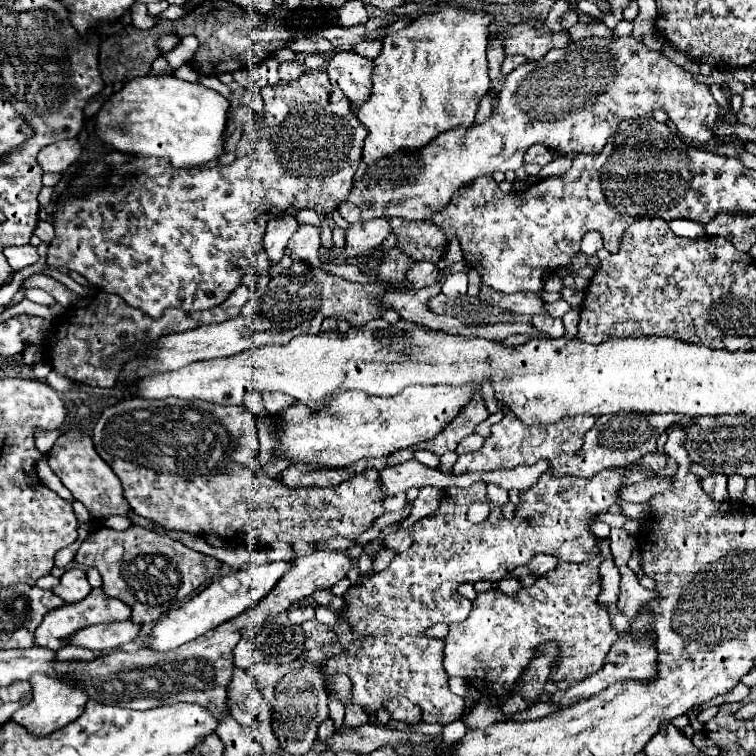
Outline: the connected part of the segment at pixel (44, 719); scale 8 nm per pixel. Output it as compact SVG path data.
M33 677L31 681L33 685L33 701L21 709L17 709L11 719L25 727L29 735L33 737L45 737L45 735L51 735L53 731L73 723L85 709L85 703L87 703L87 697L85 693L81 693L81 689L73 689L73 685L69 685L69 681L61 681L61 677Z

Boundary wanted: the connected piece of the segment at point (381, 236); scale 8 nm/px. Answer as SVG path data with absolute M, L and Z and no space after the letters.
M365 221L349 225L345 233L343 259L353 259L365 255L365 251L379 247L391 233L389 221Z

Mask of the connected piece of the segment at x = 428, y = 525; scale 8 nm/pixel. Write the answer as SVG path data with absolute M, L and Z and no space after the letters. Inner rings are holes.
M623 469L617 471L603 471L593 479L561 479L553 481L553 477L543 475L535 487L521 493L521 503L517 505L517 513L511 521L505 525L471 525L466 513L471 503L483 501L491 503L487 499L487 493L483 491L483 483L477 481L471 487L459 489L449 487L443 491L439 509L433 515L427 515L419 519L413 525L413 545L401 553L395 555L389 563L389 569L361 579L357 585L353 585L345 595L345 607L341 621L335 625L319 625L317 619L311 619L303 623L305 635L307 635L307 663L313 663L321 669L323 677L331 677L337 673L345 673L351 679L351 703L359 705L367 715L377 713L383 709L393 697L401 695L407 697L411 703L419 705L423 709L423 721L425 723L453 723L461 717L465 711L463 699L449 691L449 675L443 669L443 641L429 639L423 635L423 631L435 623L453 623L453 621L465 621L469 615L472 604L469 600L457 593L457 585L463 581L475 583L479 579L493 581L503 579L509 575L515 567L527 565L537 553L547 553L559 557L559 561L567 563L581 563L589 557L597 555L595 541L597 537L591 535L589 525L595 519L597 513L607 511L609 505L617 503L617 491L623 487Z

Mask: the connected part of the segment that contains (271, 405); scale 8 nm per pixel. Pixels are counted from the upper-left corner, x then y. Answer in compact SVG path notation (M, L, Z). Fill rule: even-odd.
M265 393L263 395L263 407L271 413L279 413L283 409L287 409L289 405L293 405L293 397L289 395L277 395L277 393Z

